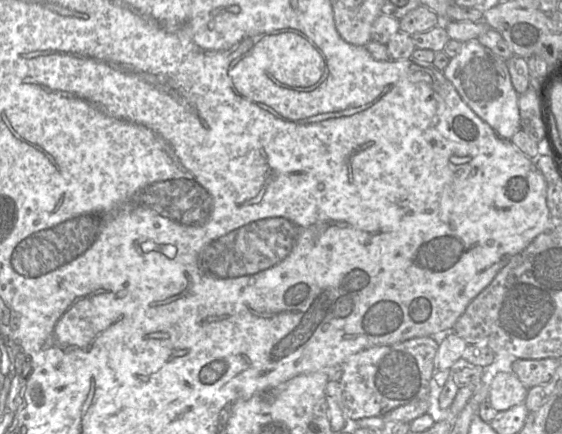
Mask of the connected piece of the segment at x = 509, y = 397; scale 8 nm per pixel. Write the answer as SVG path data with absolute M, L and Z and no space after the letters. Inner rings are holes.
M498 372L491 379L487 400L491 406L504 411L524 403L528 389L512 372Z

